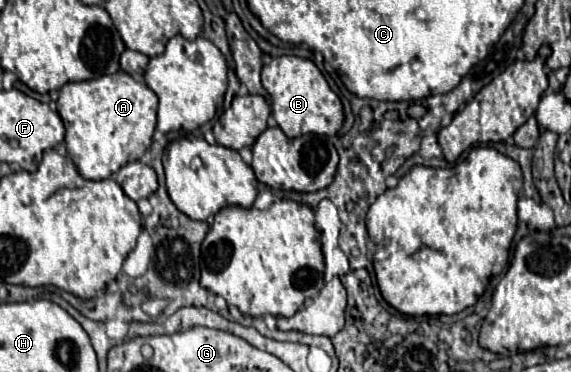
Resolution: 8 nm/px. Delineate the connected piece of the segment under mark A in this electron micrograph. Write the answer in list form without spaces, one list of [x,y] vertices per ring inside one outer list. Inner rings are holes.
[[[118,71],[98,79],[66,83],[58,97],[58,115],[66,127],[66,149],[84,179],[100,181],[114,175],[120,167],[136,161],[152,145],[156,129],[158,97],[146,83]]]

